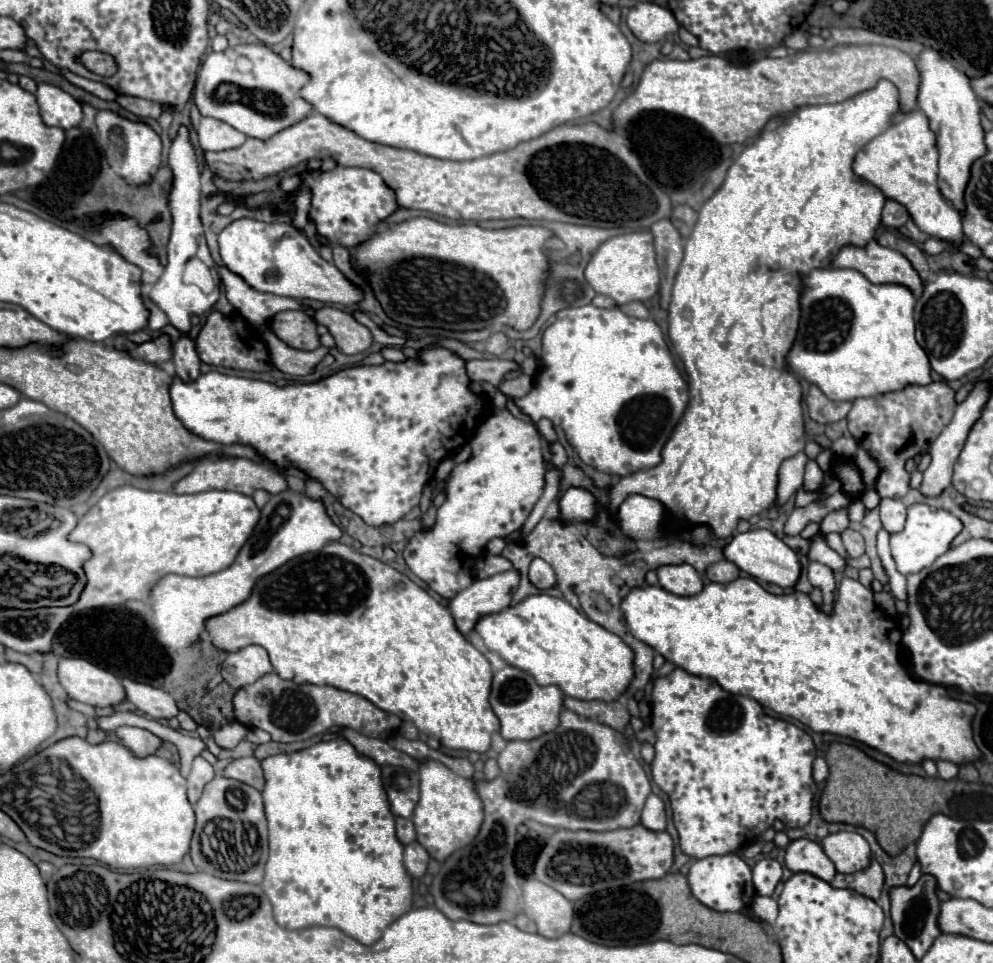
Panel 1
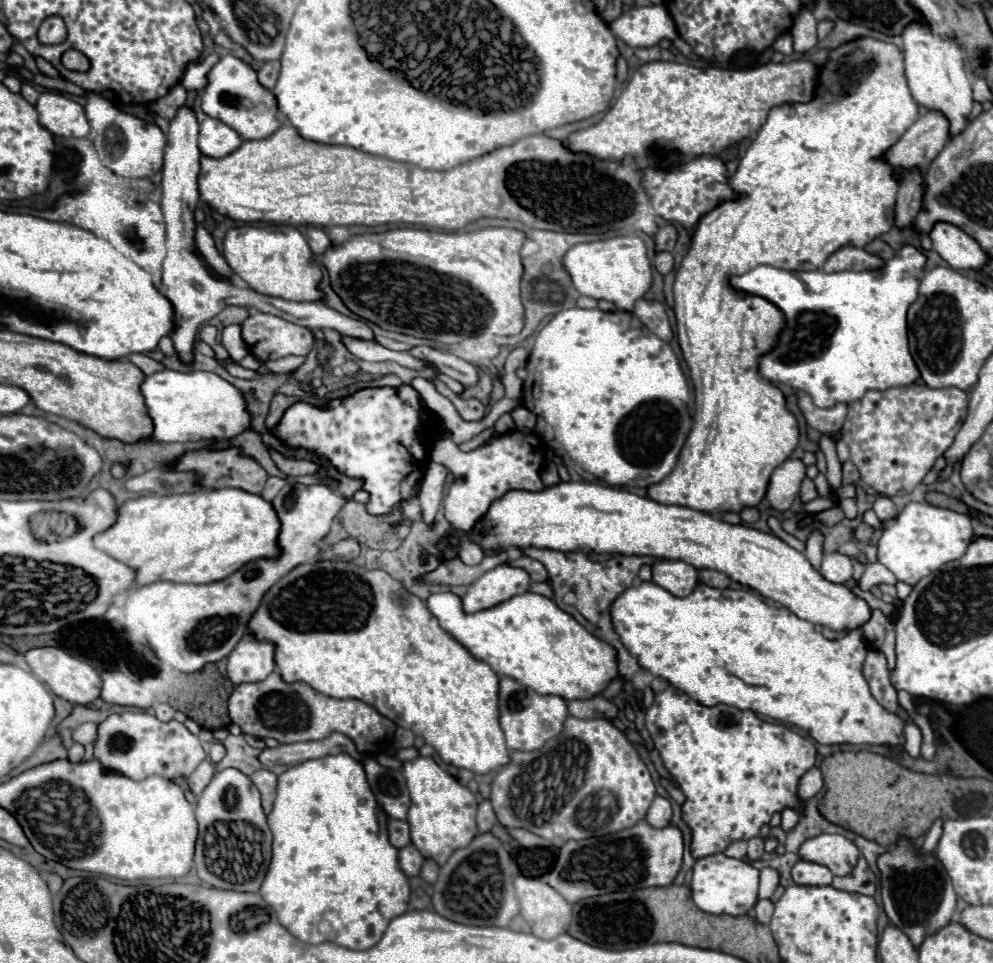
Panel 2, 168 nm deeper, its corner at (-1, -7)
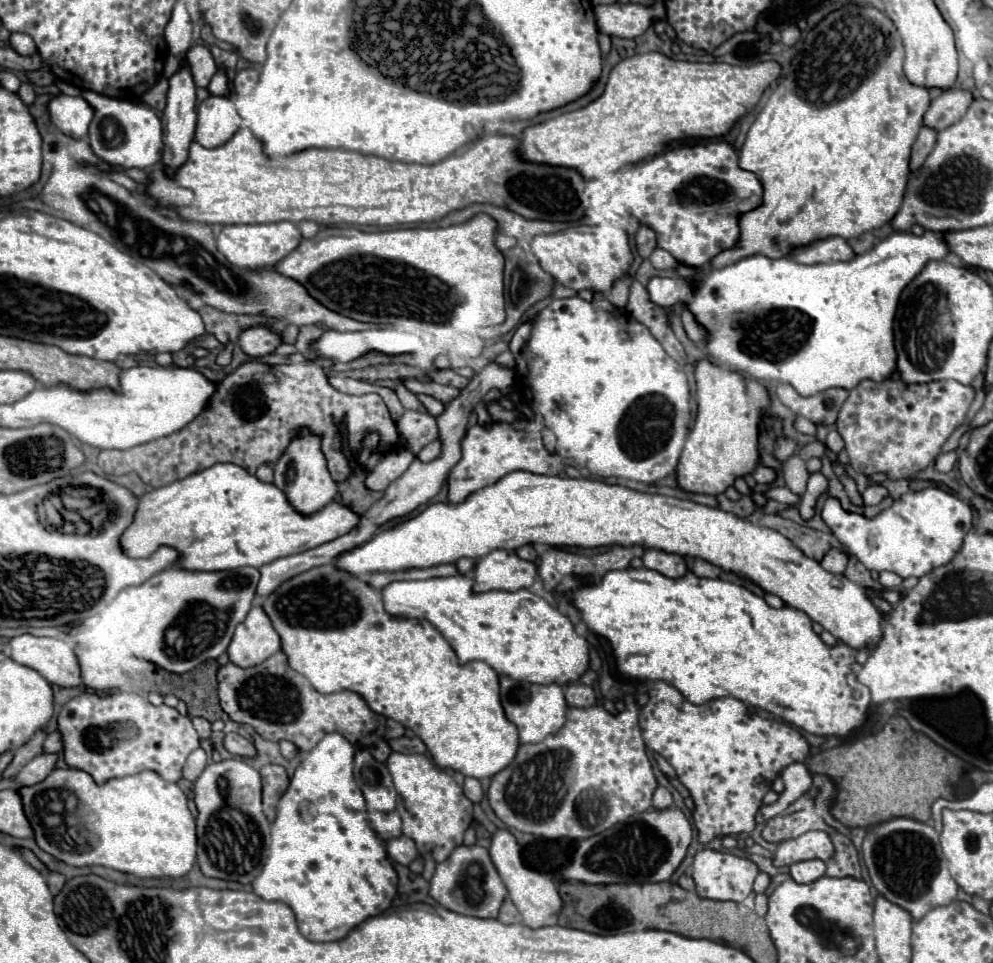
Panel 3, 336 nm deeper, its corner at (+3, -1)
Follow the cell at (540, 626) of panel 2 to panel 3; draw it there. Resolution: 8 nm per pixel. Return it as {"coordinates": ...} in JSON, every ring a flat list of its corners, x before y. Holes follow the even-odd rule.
{"coordinates":[[450,575,450,577,432,577,432,579,424,579,424,581,394,581,394,583,386,585,386,587,382,587,380,595,382,595,382,601,384,601,386,613,390,613,392,617,398,617,398,619,428,619,442,633,442,637,450,643,450,647,454,649,454,653,458,655,458,661,462,665,466,665,470,661,484,661,496,673,508,675,510,679,516,679,516,681,528,681,528,683,538,683,538,685,550,685,550,683,566,685,568,681,576,681,588,669,588,643,586,643,586,639,576,635,576,631,574,631,574,627,572,627,572,623,570,623,570,619,566,615,562,615,556,607,552,607,540,595,536,595,536,593,532,593,528,589,520,589,520,591,514,591,514,593,508,593,508,591,474,593,472,591,472,577,468,577,468,575]]}

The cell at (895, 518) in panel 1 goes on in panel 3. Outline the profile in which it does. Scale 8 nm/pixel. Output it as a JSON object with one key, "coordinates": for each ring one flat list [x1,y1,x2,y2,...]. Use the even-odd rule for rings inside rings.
{"coordinates":[[868,485,862,493,862,499,864,499,864,505,878,505,886,495,888,491,882,485]]}

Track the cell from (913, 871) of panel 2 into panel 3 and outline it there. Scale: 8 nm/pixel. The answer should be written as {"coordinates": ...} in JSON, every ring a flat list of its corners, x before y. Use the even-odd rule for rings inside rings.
{"coordinates":[[906,817,888,819,874,825,866,833,862,849,864,863,878,893,888,897,888,901,908,909,914,921,924,917,928,909,934,909,936,905,948,905,956,899,958,885,948,873,938,833,932,825]]}

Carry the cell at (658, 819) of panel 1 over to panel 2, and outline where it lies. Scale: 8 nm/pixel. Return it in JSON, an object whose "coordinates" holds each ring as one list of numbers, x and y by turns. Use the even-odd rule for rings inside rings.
{"coordinates":[[654,797,648,813,646,813,646,821,652,827,668,827,670,825,670,817,672,817,672,809,670,809,670,801,664,797]]}

